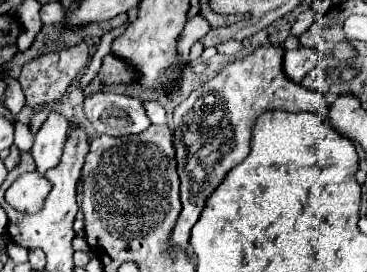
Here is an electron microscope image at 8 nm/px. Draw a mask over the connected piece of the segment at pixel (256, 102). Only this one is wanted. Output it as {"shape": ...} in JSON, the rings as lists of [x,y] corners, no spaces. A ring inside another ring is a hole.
{"shape":[[[259,45],[251,55],[235,59],[233,63],[225,65],[213,79],[191,91],[191,95],[173,111],[173,145],[181,179],[183,211],[171,239],[189,253],[189,235],[205,207],[205,199],[221,183],[225,173],[229,173],[229,169],[239,165],[249,155],[251,129],[263,111],[311,111],[319,113],[321,119],[327,119],[327,109],[321,101],[321,95],[285,77],[283,55],[285,49],[281,45]]]}

